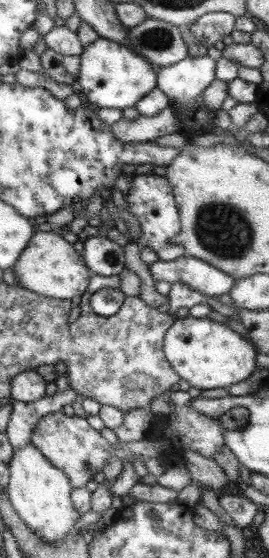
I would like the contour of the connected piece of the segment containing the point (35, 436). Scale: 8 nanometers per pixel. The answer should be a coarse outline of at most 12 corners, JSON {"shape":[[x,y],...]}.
{"shape":[[61,411],[34,426],[30,443],[84,488],[108,456],[158,458],[150,440],[110,445]]}

